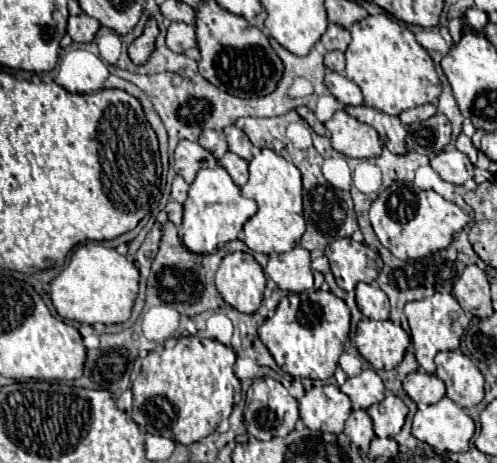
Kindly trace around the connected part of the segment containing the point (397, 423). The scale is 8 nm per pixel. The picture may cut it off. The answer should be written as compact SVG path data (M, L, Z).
M387 393L387 397L381 403L369 407L367 413L373 419L377 437L395 437L405 423L407 405L403 403L401 397Z

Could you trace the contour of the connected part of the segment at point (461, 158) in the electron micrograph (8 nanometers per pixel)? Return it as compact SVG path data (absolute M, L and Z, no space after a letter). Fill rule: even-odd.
M451 147L441 151L431 159L431 167L449 183L463 185L467 179L473 177L473 165L465 153Z

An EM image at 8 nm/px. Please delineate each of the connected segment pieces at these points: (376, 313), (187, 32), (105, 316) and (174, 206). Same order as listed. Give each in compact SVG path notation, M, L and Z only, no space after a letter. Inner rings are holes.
M359 283L355 287L355 293L357 293L357 307L365 317L375 321L389 317L389 299L379 287Z
M171 23L167 29L167 45L175 53L185 53L191 47L197 47L197 37L191 25Z
M99 243L79 245L69 265L51 281L49 297L53 307L63 319L93 325L93 323L125 323L131 315L133 303L139 293L139 269L135 263L115 249L107 249Z
M169 201L167 207L165 207L165 211L167 211L167 215L169 215L169 221L179 227L181 221L183 221L183 207L181 207L177 201Z

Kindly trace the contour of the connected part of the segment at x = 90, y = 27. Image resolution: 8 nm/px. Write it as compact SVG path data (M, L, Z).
M81 13L77 17L69 17L67 35L77 43L91 43L97 37L99 29L101 29L101 25L97 19Z

